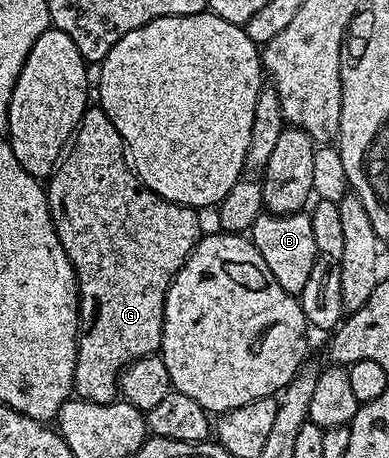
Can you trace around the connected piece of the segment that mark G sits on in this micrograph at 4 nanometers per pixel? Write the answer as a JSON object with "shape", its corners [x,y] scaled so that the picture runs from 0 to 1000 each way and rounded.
{"shape":[[[252,227],[226,229],[224,240],[208,253],[193,290],[162,338],[152,349],[129,389],[118,391],[116,413],[121,443],[136,480],[136,498],[157,524],[157,541],[167,541],[167,559],[177,559],[177,576],[193,587],[193,620],[203,629],[203,745],[193,749],[193,810],[188,854],[195,871],[237,878],[239,882],[280,882],[308,867],[306,821],[332,795],[342,795],[355,782],[370,782],[409,764],[419,740],[419,683],[424,681],[424,646],[434,638],[434,620],[455,603],[460,587],[476,576],[476,568],[496,550],[496,541],[512,531],[517,500],[512,502],[512,476],[488,450],[445,445],[404,419],[393,419],[368,402],[337,367],[332,338],[319,321],[301,279],[290,279],[290,262],[262,240]]]}

